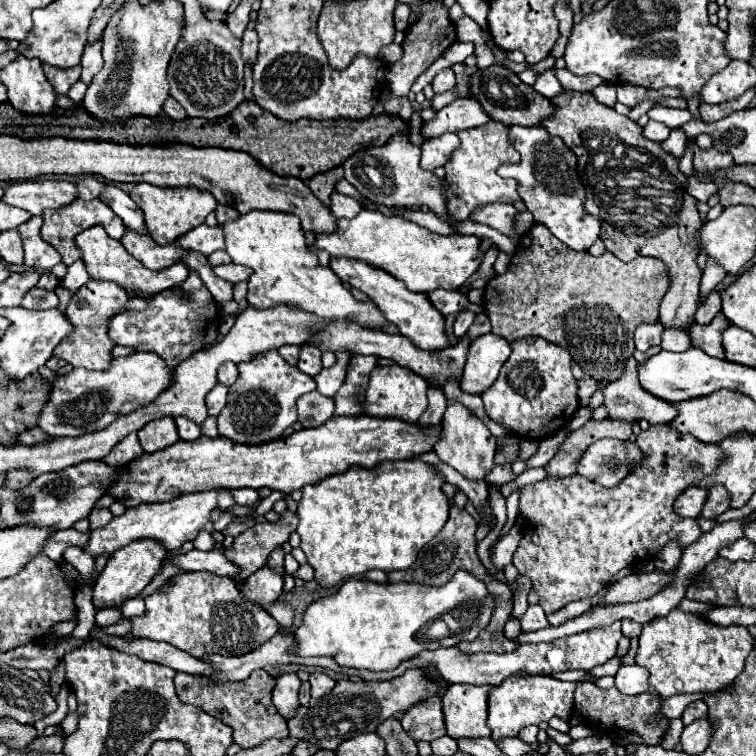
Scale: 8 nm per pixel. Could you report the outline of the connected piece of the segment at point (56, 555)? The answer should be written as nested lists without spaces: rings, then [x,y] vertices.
[[[68,528],[68,530],[58,530],[54,532],[46,542],[44,542],[44,548],[42,548],[42,554],[46,554],[48,558],[52,560],[60,560],[62,558],[62,552],[68,548],[68,546],[84,546],[84,542],[88,542],[88,532],[78,532],[74,528]]]

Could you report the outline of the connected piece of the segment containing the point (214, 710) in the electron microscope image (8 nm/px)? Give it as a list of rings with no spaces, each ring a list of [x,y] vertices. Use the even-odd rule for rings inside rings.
[[[266,670],[252,672],[252,676],[244,682],[212,682],[208,678],[178,672],[174,676],[174,684],[176,684],[176,694],[182,702],[194,704],[204,712],[208,712],[210,716],[224,722],[226,726],[230,726],[234,732],[234,742],[240,748],[254,748],[268,738],[288,736],[286,720],[280,714],[276,714],[276,708],[270,696],[276,686],[276,678],[270,676]]]

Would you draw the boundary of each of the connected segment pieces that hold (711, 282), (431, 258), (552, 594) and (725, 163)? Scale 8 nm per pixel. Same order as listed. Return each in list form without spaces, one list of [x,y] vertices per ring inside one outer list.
[[[706,266],[704,274],[702,274],[702,282],[700,282],[700,292],[708,296],[724,276],[726,274],[724,274],[724,270],[720,270],[720,266]]]
[[[362,210],[356,218],[340,218],[338,232],[318,234],[312,250],[326,250],[330,256],[346,256],[364,260],[402,280],[412,292],[430,292],[436,288],[458,290],[482,264],[478,236],[450,234],[440,236],[424,226],[402,218],[384,218],[380,212]]]
[[[650,426],[636,436],[636,446],[640,446],[644,462],[640,462],[640,466],[636,466],[636,470],[632,470],[632,474],[628,474],[628,478],[614,488],[594,484],[580,474],[572,474],[568,478],[546,478],[522,488],[520,514],[526,520],[526,528],[514,554],[514,566],[522,576],[532,580],[544,612],[556,612],[572,600],[594,596],[618,570],[626,566],[636,568],[642,562],[652,560],[668,540],[678,540],[684,548],[696,542],[702,534],[698,524],[690,518],[678,516],[672,504],[680,492],[690,488],[692,482],[700,478],[700,474],[716,470],[720,464],[720,446],[696,442],[696,438],[676,432],[672,426]]]
[[[690,140],[690,150],[694,154],[694,168],[696,170],[716,170],[716,168],[728,168],[732,166],[732,156],[730,154],[720,154],[716,148],[700,150],[694,140]]]

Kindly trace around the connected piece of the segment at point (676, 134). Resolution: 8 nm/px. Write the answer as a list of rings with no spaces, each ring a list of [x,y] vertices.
[[[672,130],[670,136],[664,140],[664,144],[660,144],[660,146],[664,146],[664,150],[668,154],[672,154],[674,158],[682,158],[684,150],[686,150],[686,140],[688,138],[686,138],[686,134],[682,130]]]

